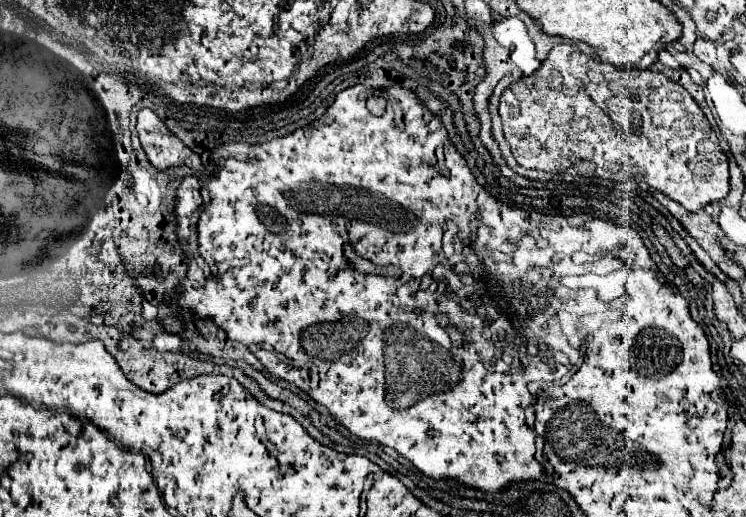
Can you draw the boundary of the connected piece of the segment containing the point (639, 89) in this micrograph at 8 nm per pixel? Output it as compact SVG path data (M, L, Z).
M556 44L548 58L542 62L540 70L536 70L532 76L524 76L518 82L510 84L504 94L500 96L500 104L498 104L498 112L502 118L502 130L506 136L506 142L510 146L512 156L516 158L516 162L524 168L532 168L532 170L544 170L550 174L572 174L572 176L594 176L594 178L606 178L606 180L614 180L614 182L644 182L650 188L666 194L668 198L672 198L674 202L682 204L686 210L696 212L712 202L720 202L726 198L728 194L728 160L726 154L720 150L716 132L710 128L702 108L694 102L694 98L676 82L672 82L670 78L666 78L662 72L654 72L654 70L630 70L630 68L616 68L610 64L604 64L600 60L594 60L586 54L582 54L574 44Z

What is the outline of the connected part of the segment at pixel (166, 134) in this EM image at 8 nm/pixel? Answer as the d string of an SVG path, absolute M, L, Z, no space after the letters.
M142 108L138 114L138 134L142 148L146 150L150 162L158 170L168 170L176 166L186 166L186 162L180 158L182 154L186 156L196 156L190 148L186 148L176 134L172 134L166 124L148 108Z

